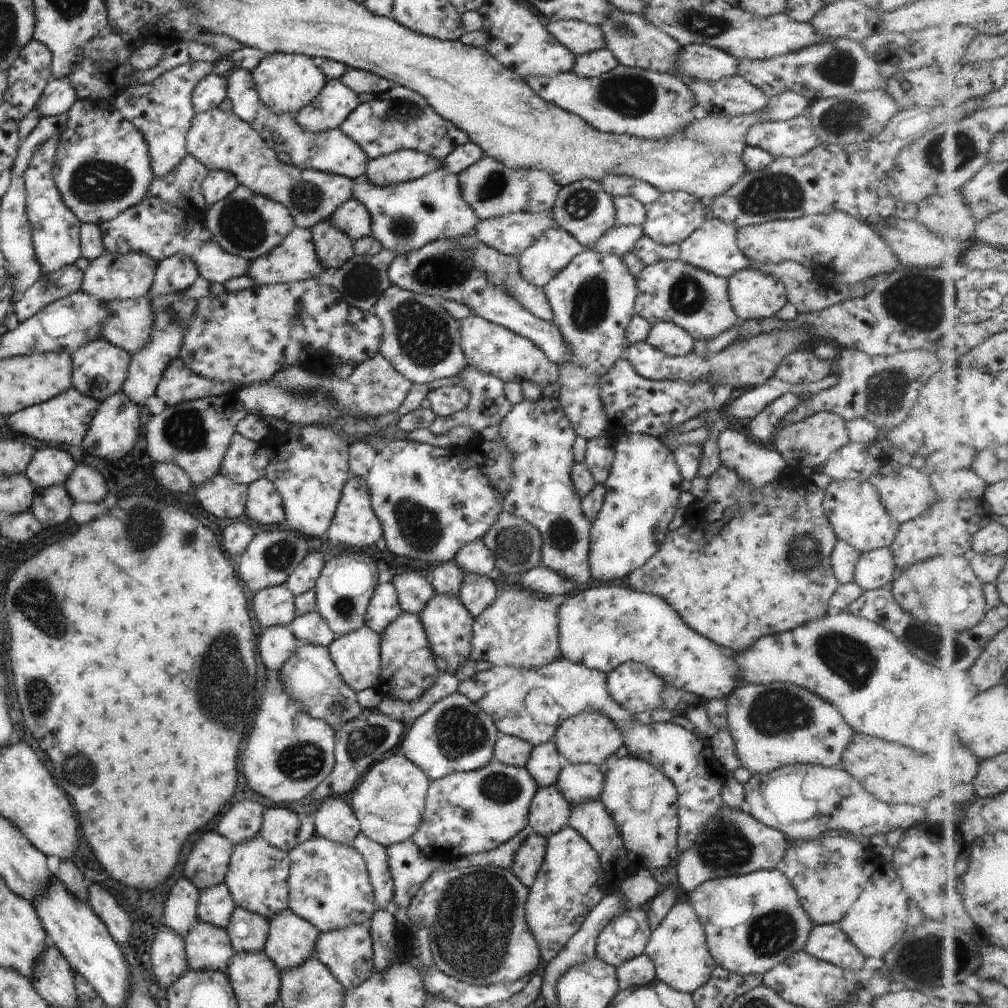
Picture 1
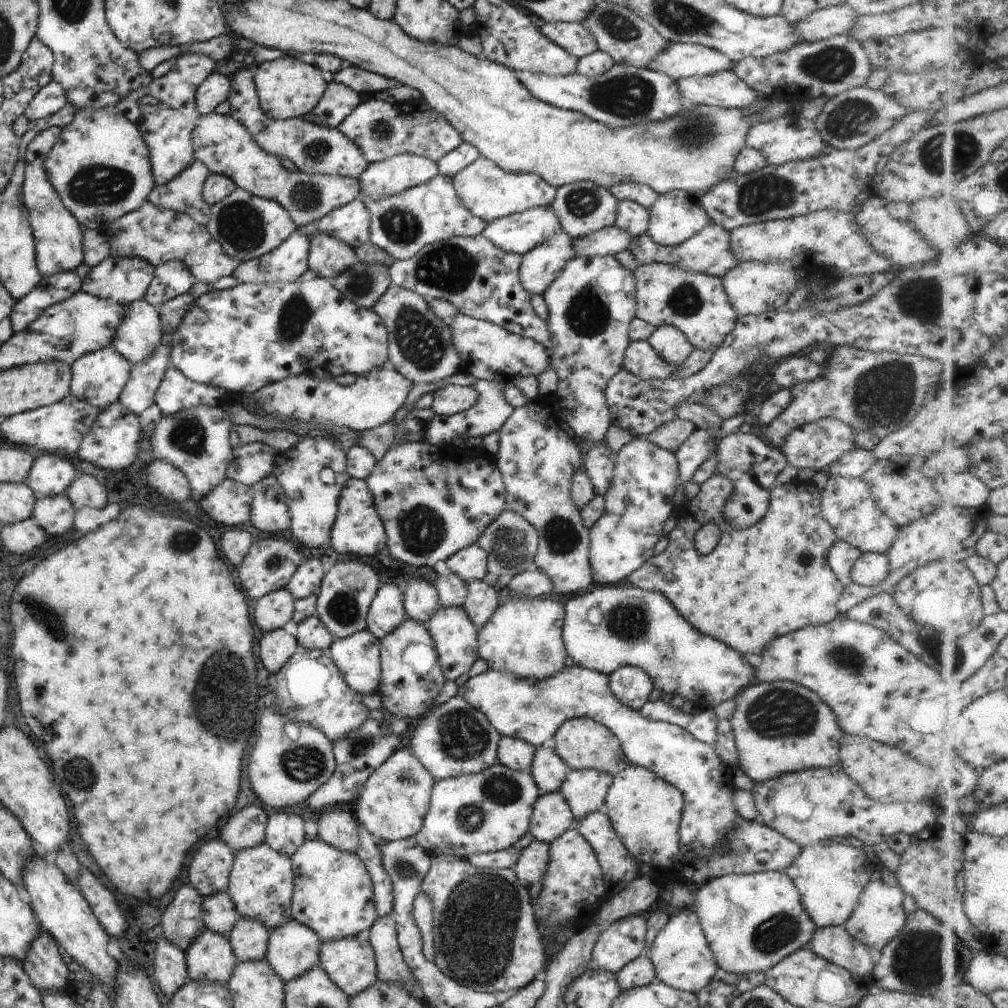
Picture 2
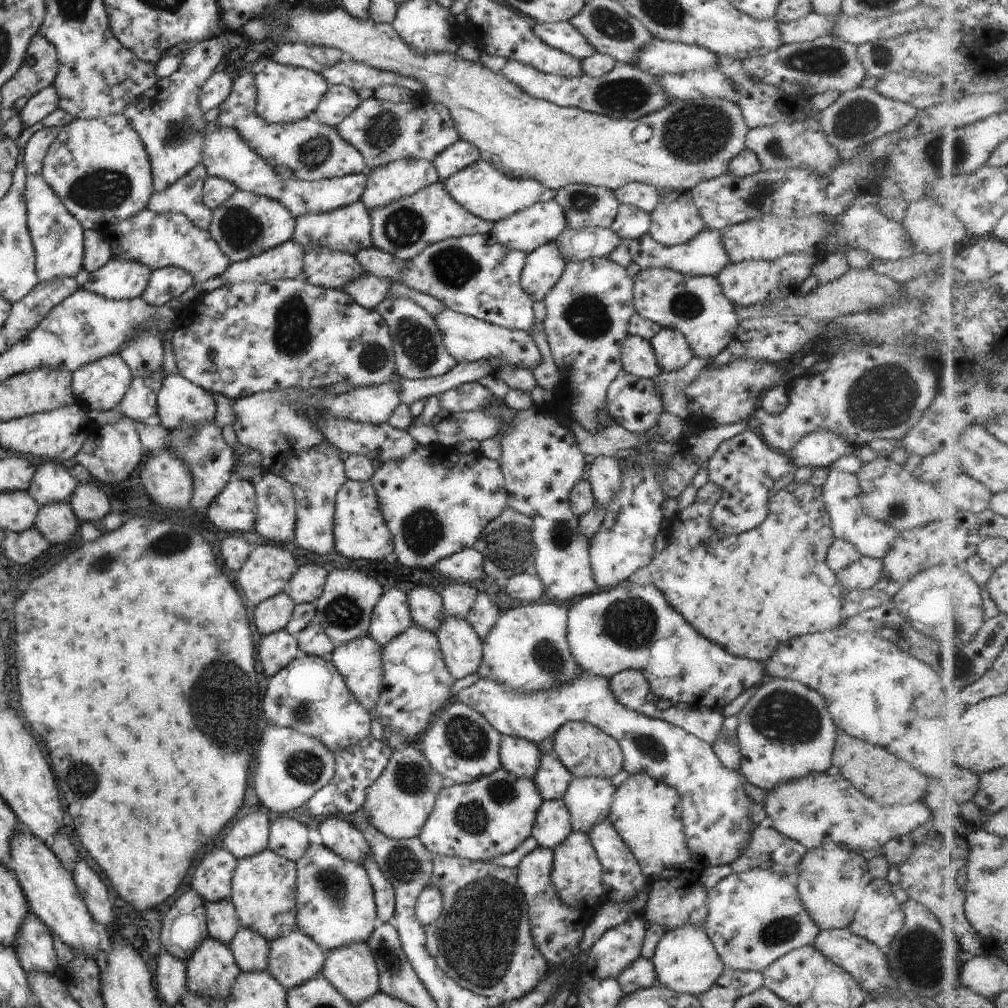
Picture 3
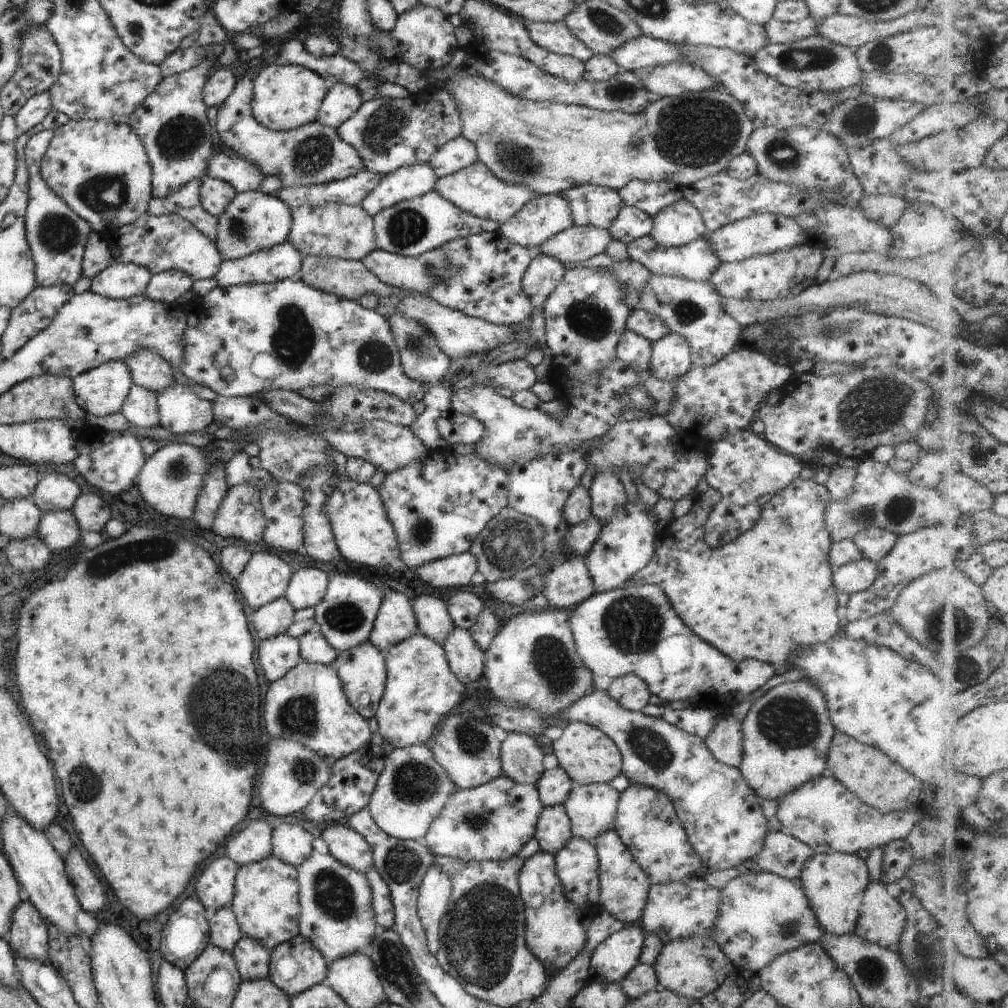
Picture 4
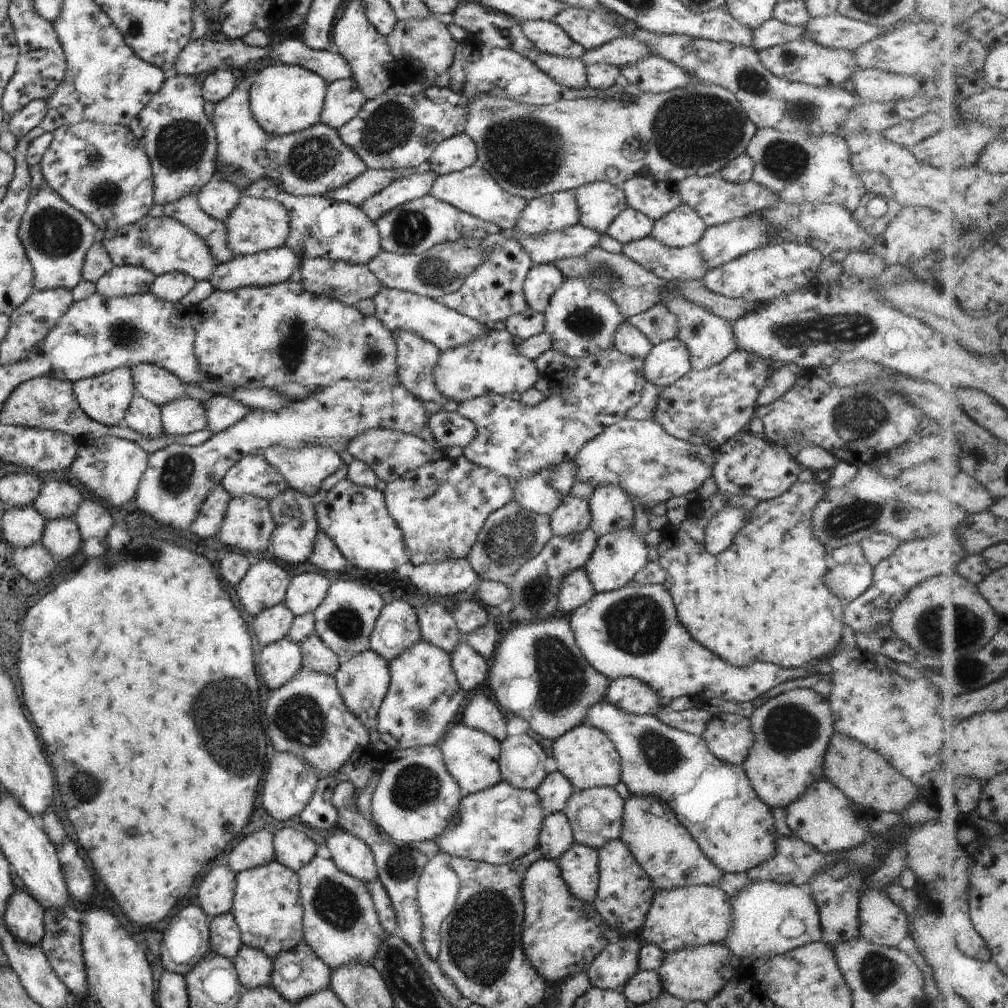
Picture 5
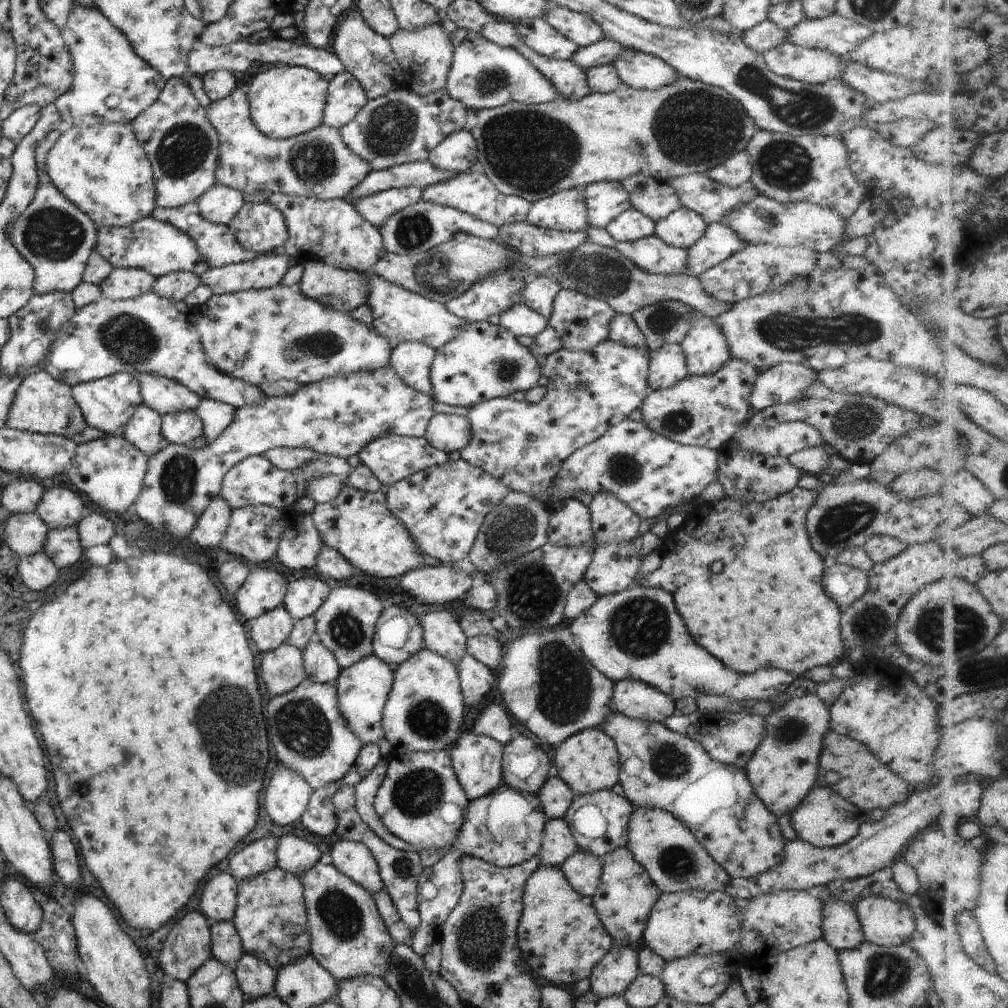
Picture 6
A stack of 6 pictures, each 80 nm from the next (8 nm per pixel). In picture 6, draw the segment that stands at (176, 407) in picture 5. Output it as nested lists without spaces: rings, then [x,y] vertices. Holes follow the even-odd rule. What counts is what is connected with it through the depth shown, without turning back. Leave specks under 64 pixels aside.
[[[194,411],[163,415],[160,433],[167,443],[189,447],[191,440],[202,436],[202,422]]]

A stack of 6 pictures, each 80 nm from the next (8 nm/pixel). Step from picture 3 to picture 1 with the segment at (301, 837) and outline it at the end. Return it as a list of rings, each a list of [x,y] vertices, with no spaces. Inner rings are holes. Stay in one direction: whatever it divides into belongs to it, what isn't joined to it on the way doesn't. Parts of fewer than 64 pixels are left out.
[[[264,804],[259,837],[280,852],[287,853],[297,843],[300,822],[285,805]]]

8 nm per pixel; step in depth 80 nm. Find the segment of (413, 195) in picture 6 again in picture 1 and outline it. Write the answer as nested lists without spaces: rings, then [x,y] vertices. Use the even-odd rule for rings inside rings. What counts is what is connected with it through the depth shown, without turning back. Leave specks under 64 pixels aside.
[[[399,148],[390,154],[368,160],[364,177],[375,187],[390,186],[422,178],[435,168],[440,168],[439,159],[417,150]]]

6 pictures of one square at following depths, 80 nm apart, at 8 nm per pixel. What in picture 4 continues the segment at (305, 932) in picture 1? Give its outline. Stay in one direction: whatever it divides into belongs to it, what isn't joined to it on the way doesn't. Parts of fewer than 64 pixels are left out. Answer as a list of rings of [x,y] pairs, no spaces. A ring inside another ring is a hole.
[[[300,935],[293,936],[289,942],[283,942],[270,951],[266,978],[281,992],[285,992],[287,997],[295,996],[311,988],[313,984],[323,983],[327,975],[326,964],[323,956],[313,948],[309,940]],[[283,958],[293,958],[298,966],[295,975],[289,980],[282,978],[275,968],[276,962]]]

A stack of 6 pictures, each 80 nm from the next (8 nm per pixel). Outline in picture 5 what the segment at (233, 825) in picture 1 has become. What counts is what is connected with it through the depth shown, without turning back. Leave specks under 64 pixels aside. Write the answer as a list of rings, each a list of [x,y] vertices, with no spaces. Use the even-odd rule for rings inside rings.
[[[259,830],[227,848],[225,865],[234,874],[261,867],[274,860],[272,834]]]

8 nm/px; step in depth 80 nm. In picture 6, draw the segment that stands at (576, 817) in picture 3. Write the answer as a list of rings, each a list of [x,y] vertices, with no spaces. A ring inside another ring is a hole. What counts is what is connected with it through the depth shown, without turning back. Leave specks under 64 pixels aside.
[[[603,789],[576,795],[562,819],[571,828],[572,838],[579,850],[601,859],[604,854],[626,846],[626,826],[633,809],[634,807],[625,797],[613,793],[610,789]],[[586,804],[597,806],[606,820],[605,832],[599,838],[585,839],[572,828],[573,813]]]

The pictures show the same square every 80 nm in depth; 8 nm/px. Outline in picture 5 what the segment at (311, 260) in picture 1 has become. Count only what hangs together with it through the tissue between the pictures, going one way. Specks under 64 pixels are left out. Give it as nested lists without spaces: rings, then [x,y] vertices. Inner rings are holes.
[[[286,246],[265,250],[249,256],[234,257],[225,263],[219,263],[209,274],[207,282],[214,290],[231,291],[237,288],[267,287],[286,282],[295,270],[299,270],[300,259]]]

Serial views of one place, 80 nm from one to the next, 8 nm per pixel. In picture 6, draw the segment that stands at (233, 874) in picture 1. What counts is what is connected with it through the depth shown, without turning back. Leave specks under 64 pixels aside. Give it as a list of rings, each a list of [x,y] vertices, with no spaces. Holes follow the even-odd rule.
[[[276,866],[260,875],[237,882],[232,925],[238,932],[242,952],[257,957],[275,970],[309,955],[310,934],[300,879]]]

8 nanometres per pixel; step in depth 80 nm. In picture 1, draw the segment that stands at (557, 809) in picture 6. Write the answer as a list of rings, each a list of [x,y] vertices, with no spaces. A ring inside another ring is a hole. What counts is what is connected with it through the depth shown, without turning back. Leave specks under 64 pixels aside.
[[[546,741],[533,746],[525,763],[525,770],[535,782],[536,788],[555,786],[557,772],[567,764],[565,758],[557,752],[555,746]]]

